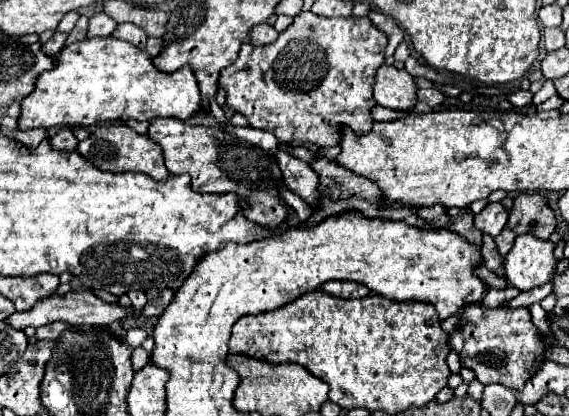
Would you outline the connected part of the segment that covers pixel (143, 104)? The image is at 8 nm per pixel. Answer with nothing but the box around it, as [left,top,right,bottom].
[19,36,201,128]

